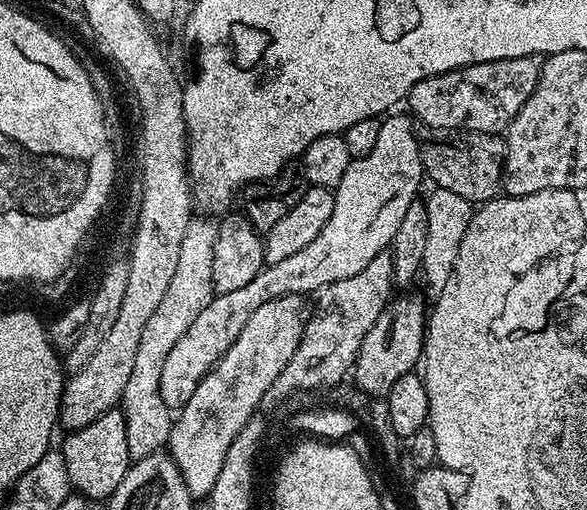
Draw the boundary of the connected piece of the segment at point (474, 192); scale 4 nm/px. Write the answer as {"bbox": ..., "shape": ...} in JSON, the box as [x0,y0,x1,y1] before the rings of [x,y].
{"bbox":[420,134,508,204],"shape":[[[477,134],[476,146],[455,146],[452,142],[420,143],[420,155],[424,161],[427,181],[433,187],[441,186],[446,192],[462,196],[462,200],[473,204],[483,204],[501,193],[504,181],[504,157],[508,143],[500,134]]]}

